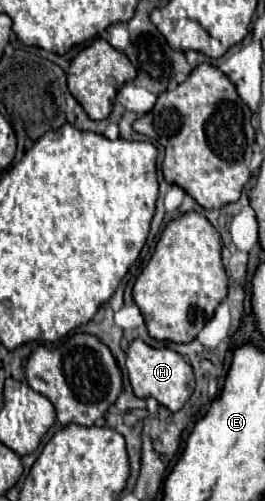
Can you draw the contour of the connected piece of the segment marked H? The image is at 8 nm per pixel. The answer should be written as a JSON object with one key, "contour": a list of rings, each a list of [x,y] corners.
{"contour":[[[135,339],[129,345],[129,351],[127,351],[127,371],[129,371],[129,381],[131,381],[131,387],[133,387],[133,393],[137,397],[141,397],[141,399],[155,397],[169,411],[179,411],[185,405],[185,401],[191,397],[193,389],[195,389],[193,369],[185,361],[183,355],[179,355],[177,351],[173,351],[169,347],[155,349],[155,347],[147,345],[141,339]]]}

